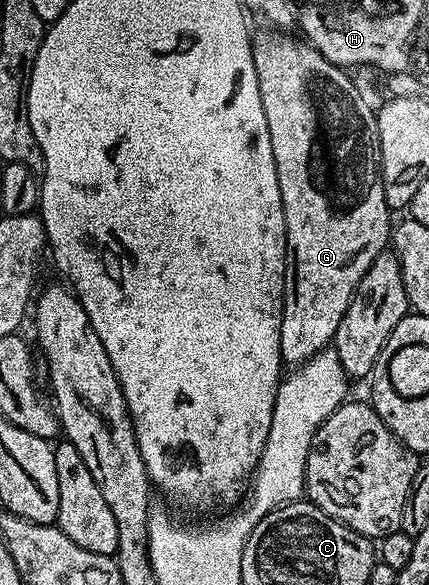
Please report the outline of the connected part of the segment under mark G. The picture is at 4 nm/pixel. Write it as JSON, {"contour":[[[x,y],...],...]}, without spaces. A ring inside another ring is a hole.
{"contour":[[[274,29],[265,30],[253,34],[252,54],[262,107],[274,111],[268,118],[268,126],[274,135],[278,191],[282,195],[288,236],[280,359],[285,366],[295,367],[333,344],[338,323],[348,314],[362,275],[366,275],[370,263],[389,244],[390,210],[380,176],[374,105],[372,109],[341,66],[330,63],[307,41],[295,41],[291,34]]]}

